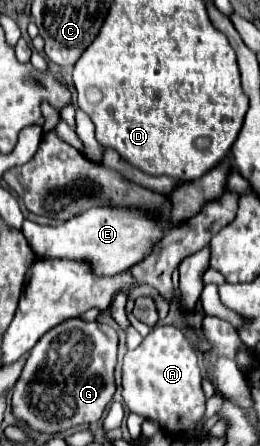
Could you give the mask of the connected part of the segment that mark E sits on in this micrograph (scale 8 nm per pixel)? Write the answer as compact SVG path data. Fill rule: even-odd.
M92 207L80 213L78 217L68 219L64 225L58 225L58 227L38 225L26 219L22 233L24 237L28 237L28 245L32 245L32 251L36 253L36 257L42 257L42 259L58 257L58 259L70 259L70 261L84 261L90 265L96 277L112 277L136 265L140 257L148 255L148 249L162 235L162 225L156 223L146 213L140 213L136 209Z

